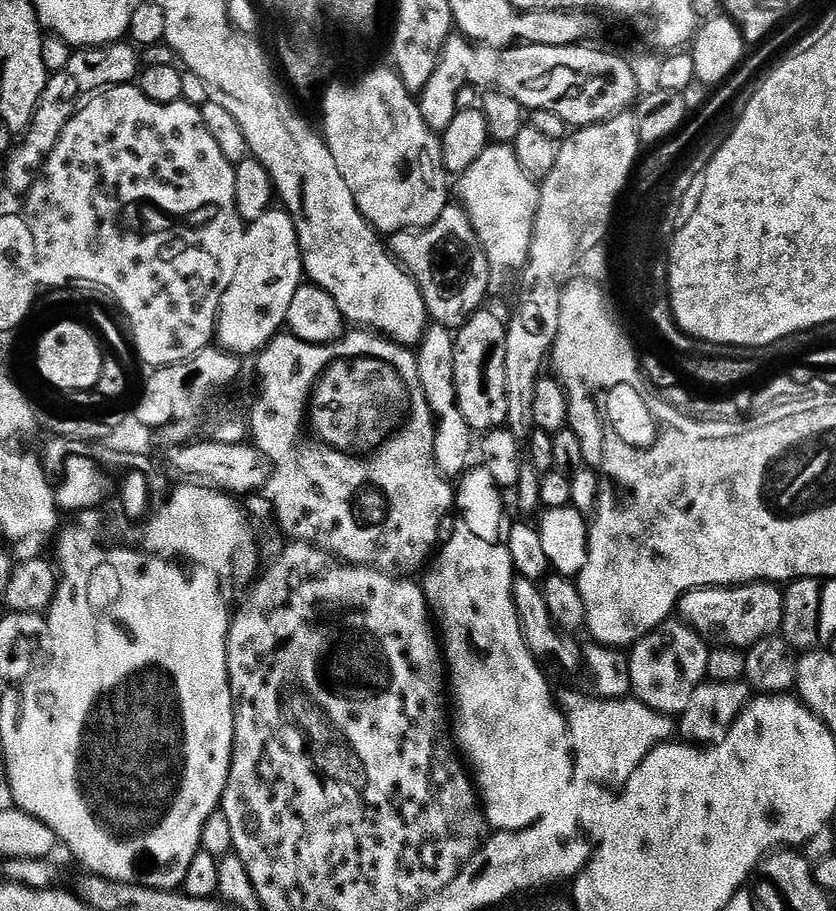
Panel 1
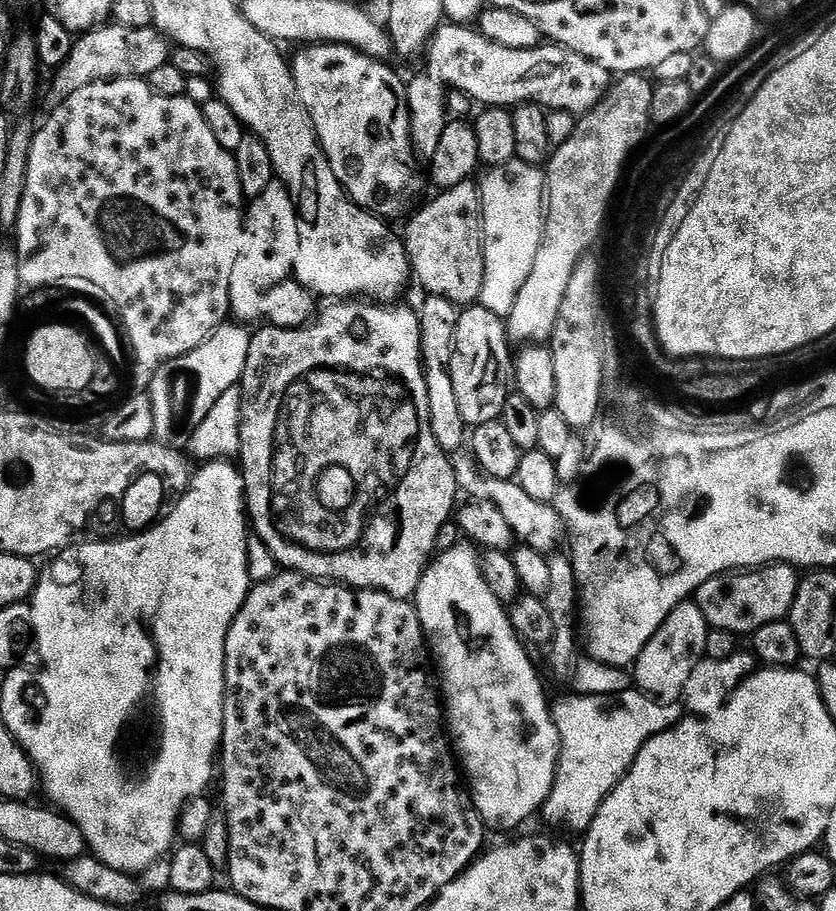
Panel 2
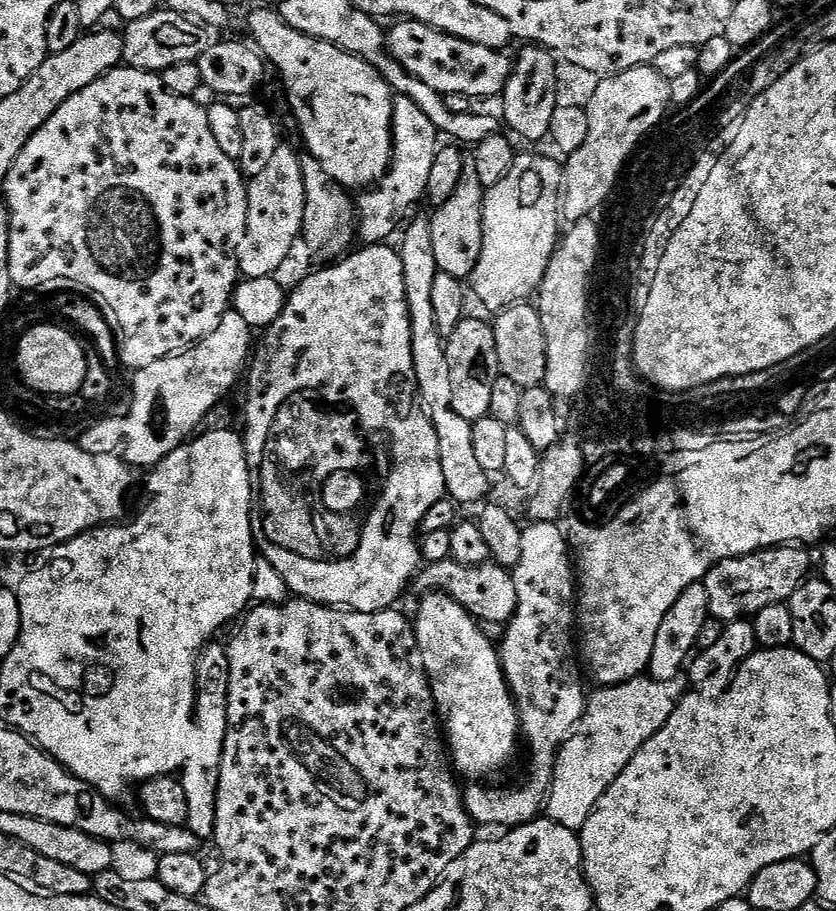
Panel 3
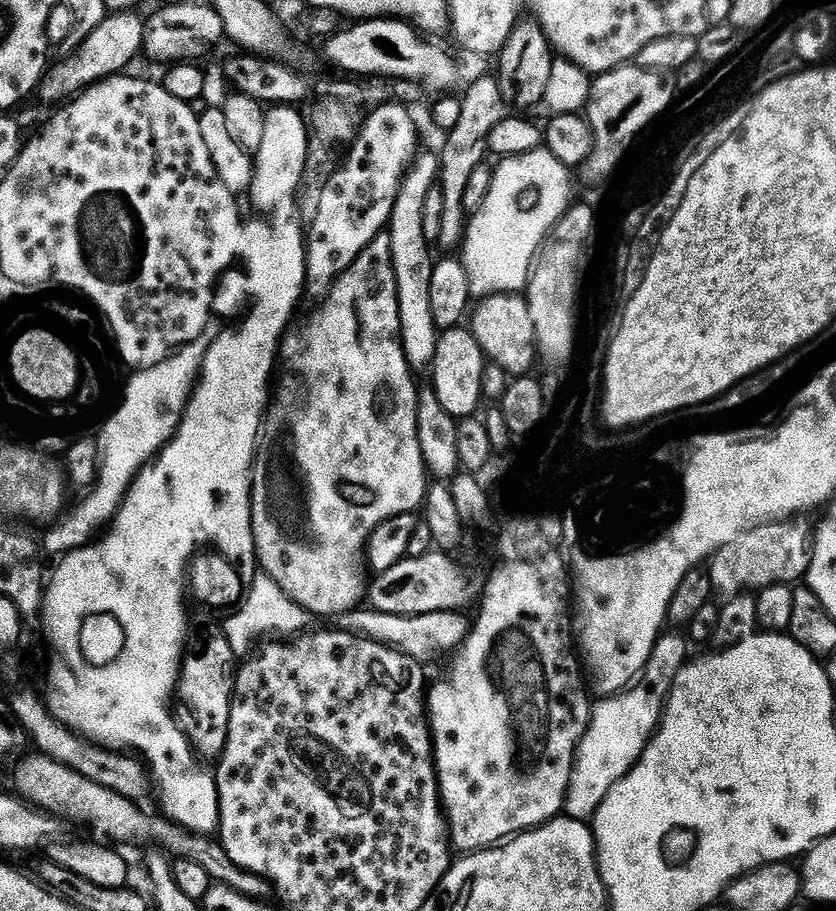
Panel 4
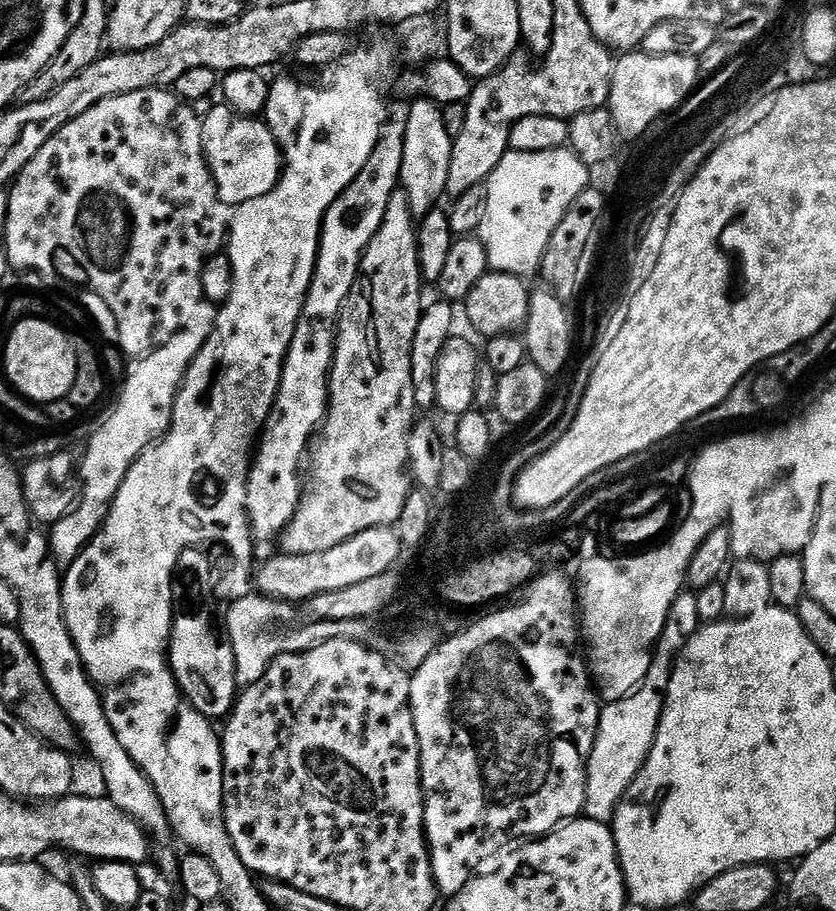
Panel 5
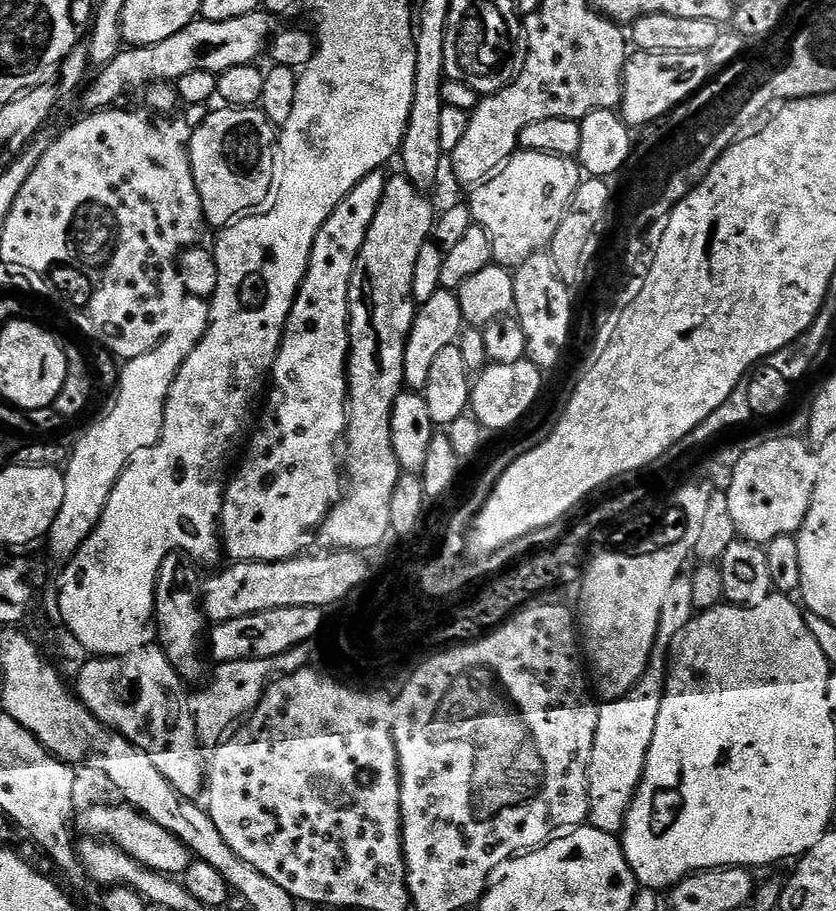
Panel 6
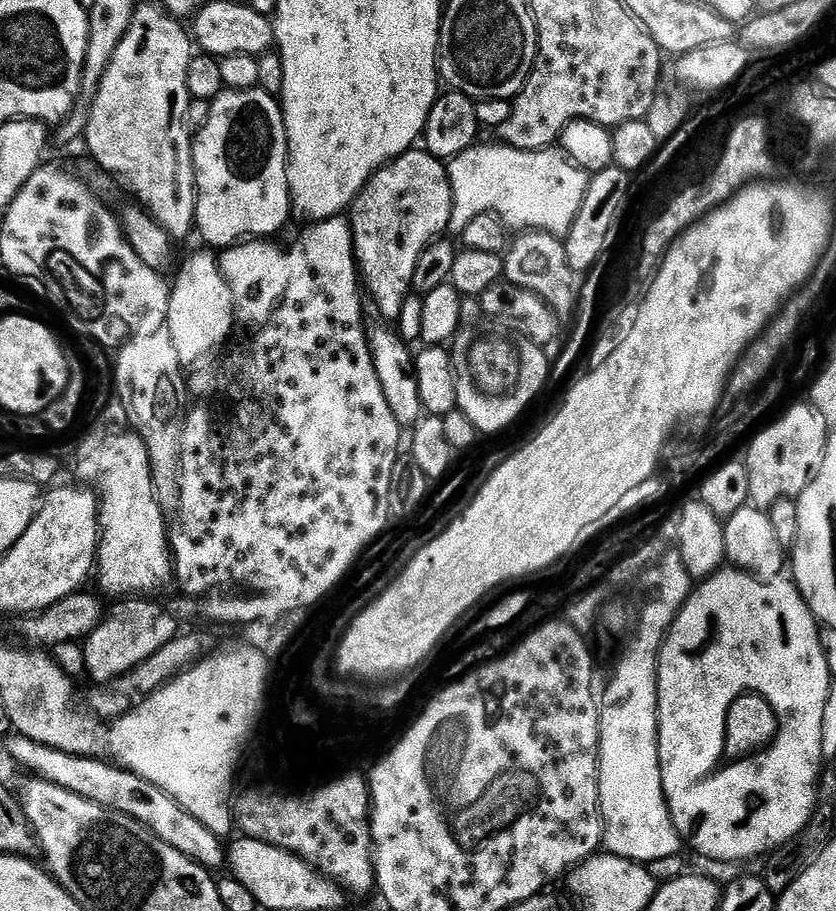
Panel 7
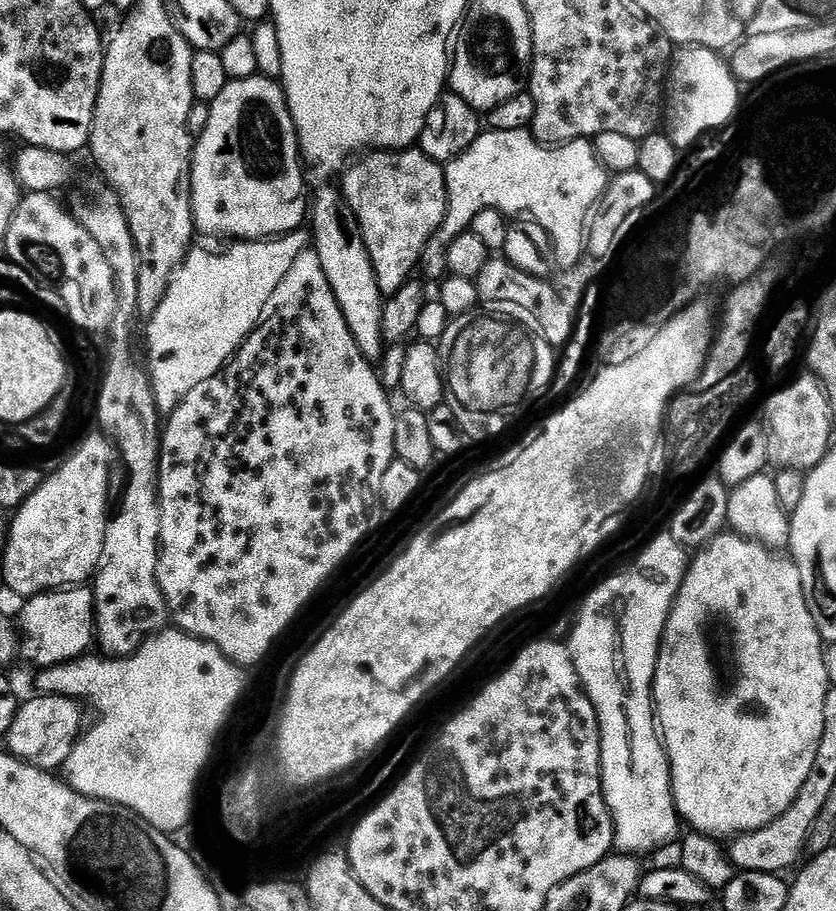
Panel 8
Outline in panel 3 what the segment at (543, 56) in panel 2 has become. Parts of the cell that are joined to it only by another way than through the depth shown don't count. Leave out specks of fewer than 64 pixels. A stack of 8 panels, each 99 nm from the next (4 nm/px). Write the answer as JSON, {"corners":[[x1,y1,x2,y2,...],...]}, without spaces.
{"corners":[[401,19,391,29,387,29,387,50,393,59,400,63,415,79,426,82,431,89,441,93,445,98,451,96,494,96,499,97,511,78,513,61,504,57,503,51,478,46,474,42,466,42,462,38,454,38,450,34,440,32,436,28,426,26,417,20]]}

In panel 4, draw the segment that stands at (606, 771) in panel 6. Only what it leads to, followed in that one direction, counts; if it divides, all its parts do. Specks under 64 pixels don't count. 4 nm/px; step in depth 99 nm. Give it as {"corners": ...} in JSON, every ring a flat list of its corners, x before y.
{"corners":[[641,686,601,699,594,707,592,722,581,740,568,787,565,813,571,819,589,819,610,790,632,772,637,761,651,743,663,719,664,702]]}

